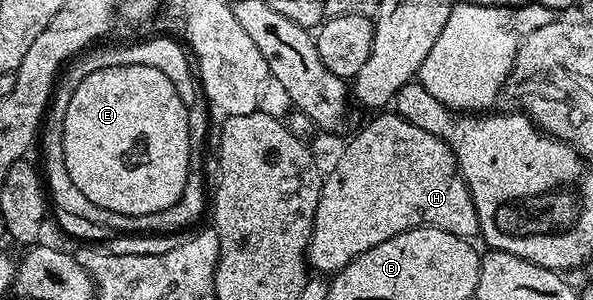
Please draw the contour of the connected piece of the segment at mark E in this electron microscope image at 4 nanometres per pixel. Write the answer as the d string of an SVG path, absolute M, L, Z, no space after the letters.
M116 65L88 73L76 85L76 93L68 101L68 113L64 113L64 165L68 165L68 177L92 205L112 213L160 213L160 209L176 205L184 193L184 181L188 181L192 126L189 114L182 92L152 65Z

